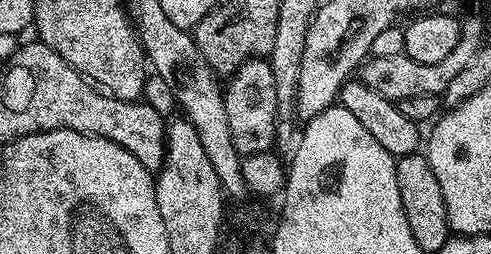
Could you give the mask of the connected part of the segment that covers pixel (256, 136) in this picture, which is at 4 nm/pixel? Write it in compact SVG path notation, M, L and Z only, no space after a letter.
M268 58L249 59L239 70L233 72L228 83L224 88L225 108L235 149L242 153L270 150L277 142L278 117L275 73L271 73Z

